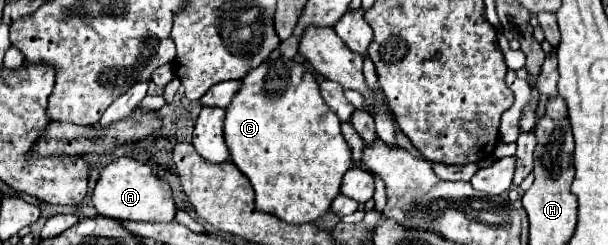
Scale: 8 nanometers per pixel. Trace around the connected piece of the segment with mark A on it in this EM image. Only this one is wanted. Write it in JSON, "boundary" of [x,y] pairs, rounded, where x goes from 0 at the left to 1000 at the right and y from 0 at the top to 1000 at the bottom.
{"boundary":[[[197,641],[194,657],[174,673],[151,788],[151,829],[161,878],[191,902],[263,902],[276,910],[289,878],[289,829],[283,771],[273,731],[260,722],[243,673],[220,657],[214,641]]]}

